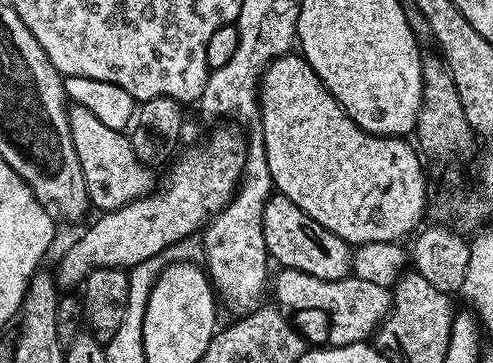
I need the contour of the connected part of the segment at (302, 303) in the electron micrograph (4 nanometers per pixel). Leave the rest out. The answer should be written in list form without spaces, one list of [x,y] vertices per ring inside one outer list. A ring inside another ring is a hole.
[[[284,267],[278,273],[280,275],[273,279],[274,302],[288,312],[324,311],[331,318],[331,328],[327,331],[326,339],[330,346],[344,347],[370,340],[391,312],[393,291],[385,285],[354,277],[341,281],[321,281],[321,277],[301,273],[295,267]]]

